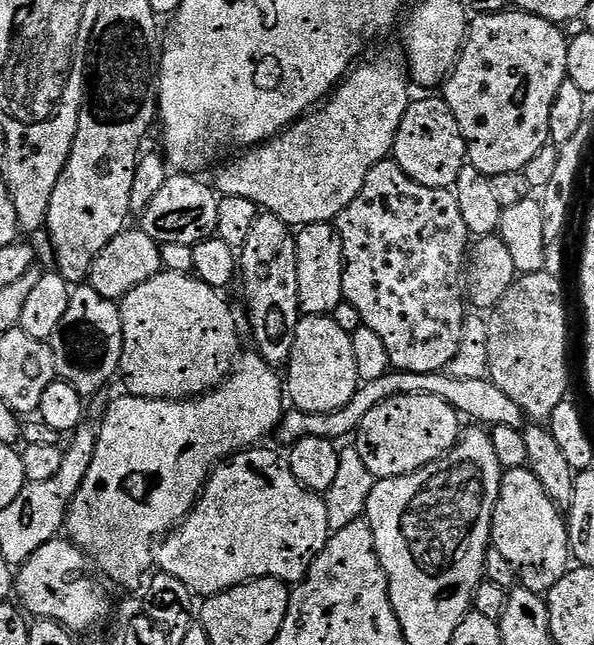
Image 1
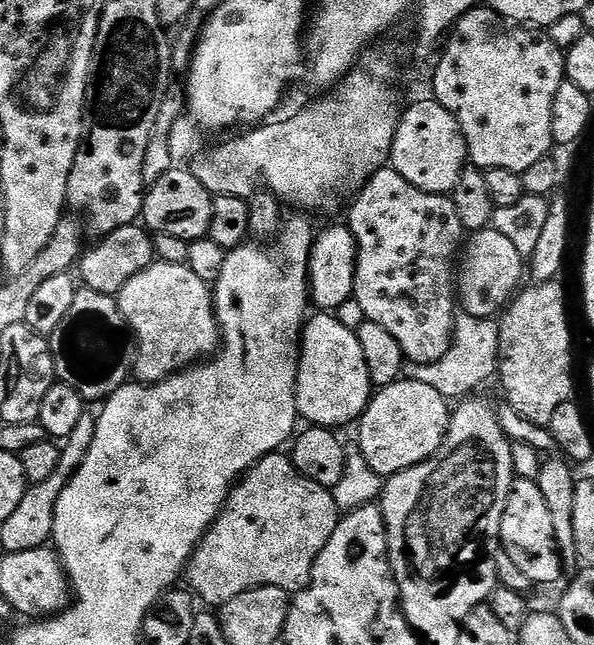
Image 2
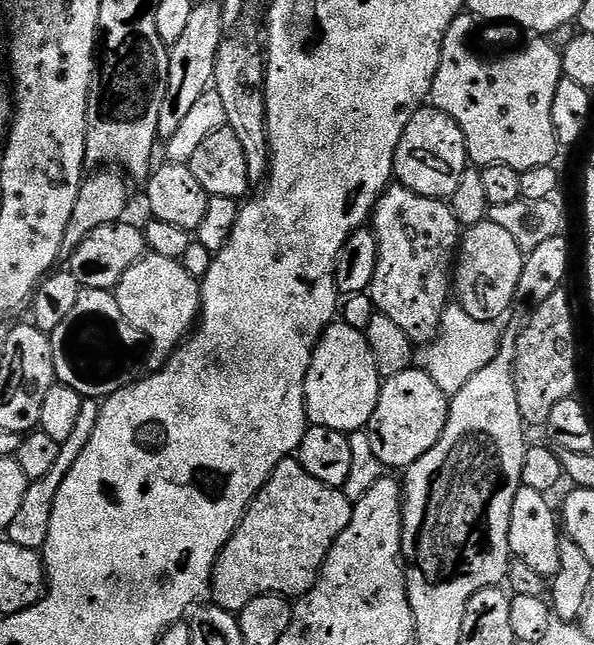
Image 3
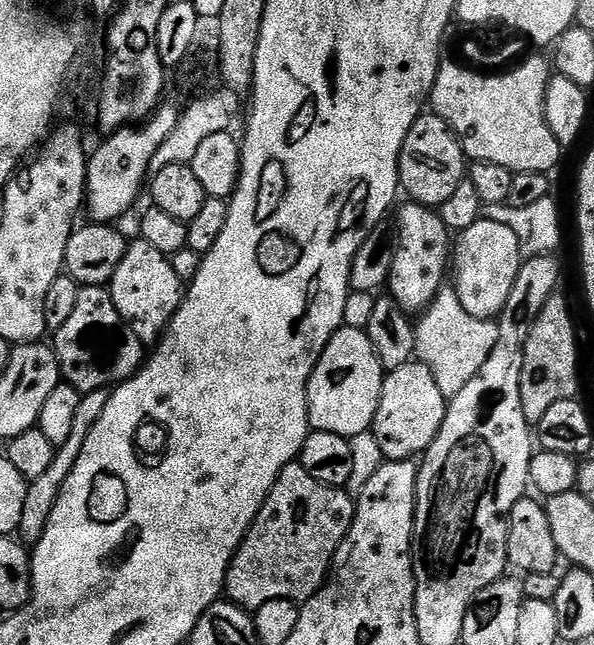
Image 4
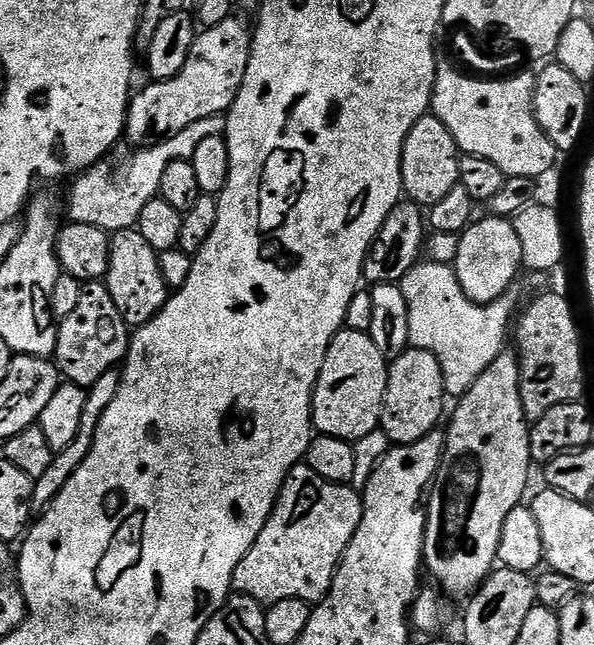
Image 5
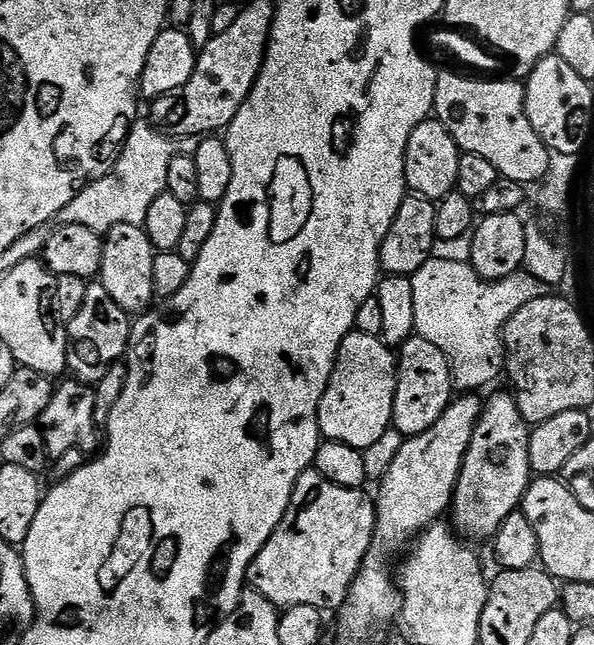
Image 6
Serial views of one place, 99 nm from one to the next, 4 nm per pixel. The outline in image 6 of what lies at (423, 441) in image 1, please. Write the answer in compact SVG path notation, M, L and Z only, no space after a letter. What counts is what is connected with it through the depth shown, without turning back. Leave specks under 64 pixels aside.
M412 335L398 349L392 428L399 431L405 438L422 434L430 430L430 426L434 426L438 418L442 418L442 414L453 399L452 367L448 364L446 354L442 354L442 350L434 346L434 342L426 342L426 338Z

